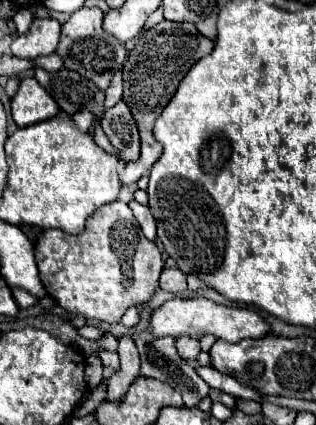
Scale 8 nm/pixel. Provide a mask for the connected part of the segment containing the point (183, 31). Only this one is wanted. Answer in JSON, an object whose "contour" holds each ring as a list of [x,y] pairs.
{"contour":[[[160,22],[152,30],[148,30],[134,50],[130,50],[130,56],[124,64],[124,100],[130,104],[130,110],[134,112],[134,118],[138,120],[138,130],[142,136],[142,154],[136,162],[128,162],[120,172],[120,184],[134,184],[144,174],[150,172],[152,164],[162,154],[162,144],[154,138],[152,128],[172,94],[176,92],[180,80],[186,76],[186,72],[206,54],[210,54],[214,48],[214,42],[204,38],[190,22]]]}

